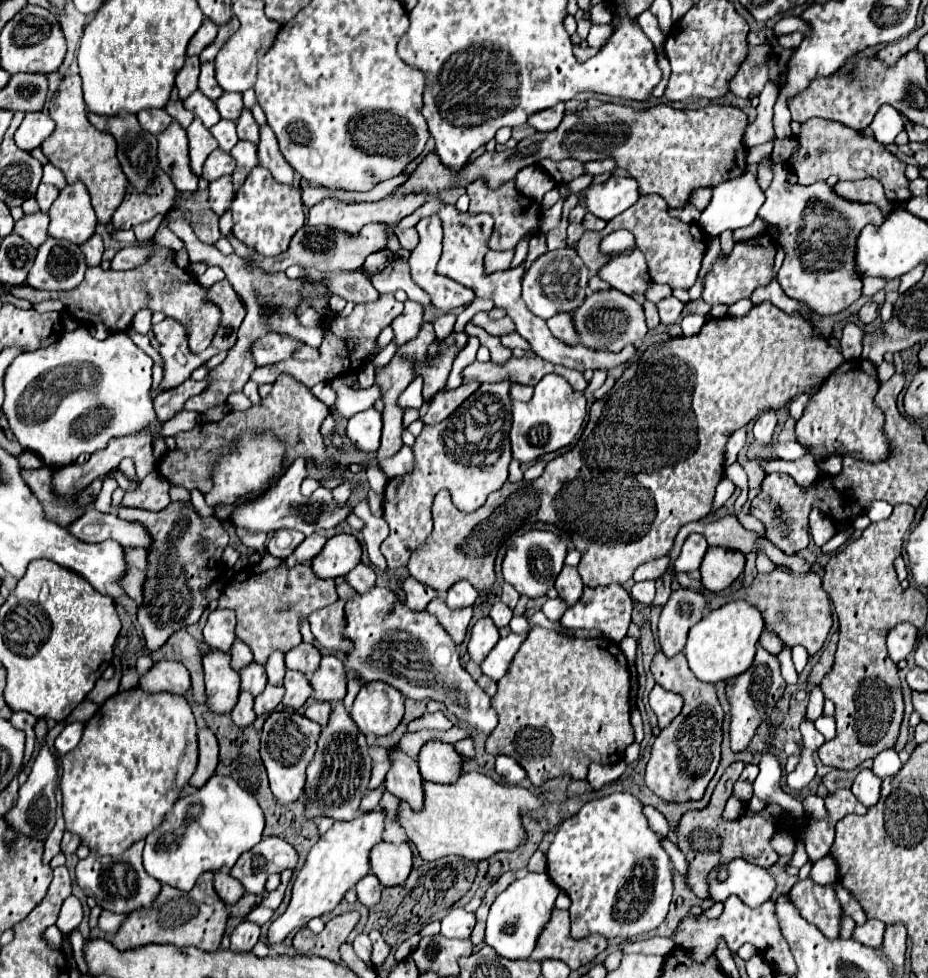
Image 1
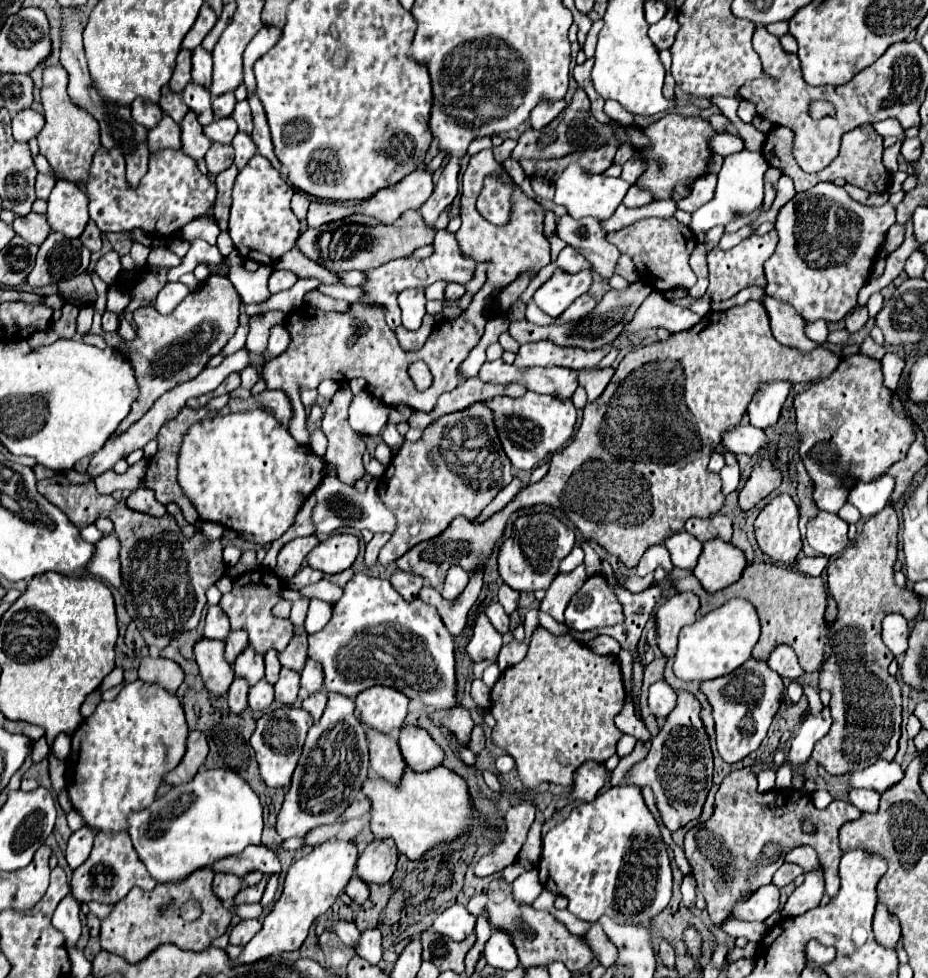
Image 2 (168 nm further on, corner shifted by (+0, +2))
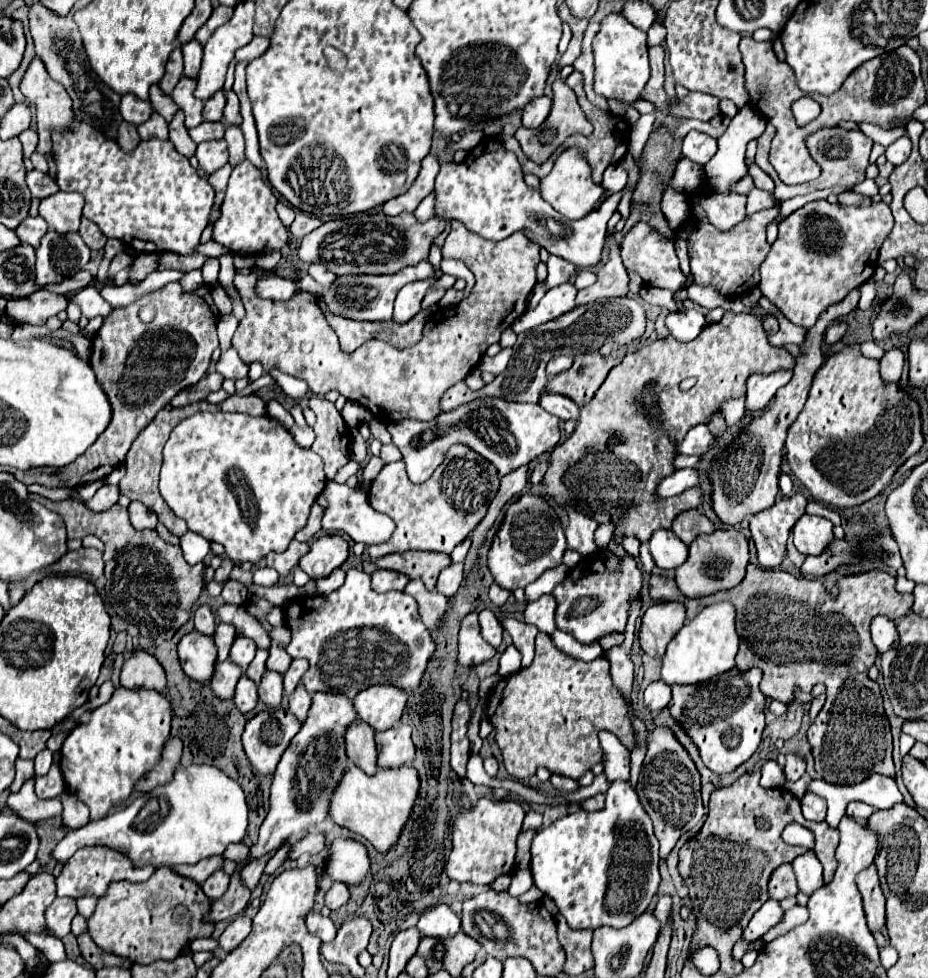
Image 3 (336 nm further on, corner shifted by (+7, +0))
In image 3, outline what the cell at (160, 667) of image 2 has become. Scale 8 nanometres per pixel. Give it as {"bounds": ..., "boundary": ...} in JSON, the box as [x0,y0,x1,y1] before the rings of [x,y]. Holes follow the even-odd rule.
{"bounds":[119,651,165,689],"boundary":[[[137,651],[131,659],[127,659],[123,663],[119,679],[121,687],[125,689],[165,689],[165,671],[161,669],[161,663],[147,651]]]}

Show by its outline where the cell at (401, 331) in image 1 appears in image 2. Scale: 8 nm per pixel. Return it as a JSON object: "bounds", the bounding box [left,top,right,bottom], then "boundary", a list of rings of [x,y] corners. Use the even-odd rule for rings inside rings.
{"bounds":[398,289,426,331],"boundary":[[[406,289],[398,295],[398,305],[402,309],[402,327],[414,331],[420,327],[422,317],[426,315],[426,297],[424,289]]]}

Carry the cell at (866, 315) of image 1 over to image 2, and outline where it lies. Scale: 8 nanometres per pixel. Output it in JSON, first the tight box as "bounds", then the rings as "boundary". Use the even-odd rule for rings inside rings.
{"bounds":[846,307,868,333],"boundary":[[[856,307],[848,317],[846,317],[846,329],[850,333],[860,331],[868,321],[868,309],[866,307]]]}

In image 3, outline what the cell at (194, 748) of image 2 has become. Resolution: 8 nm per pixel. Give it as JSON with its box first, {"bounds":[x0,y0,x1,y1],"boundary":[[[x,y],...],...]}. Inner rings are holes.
{"bounds":[135,737,183,793],"boundary":[[[171,737],[171,739],[165,743],[163,751],[161,751],[159,763],[135,783],[135,789],[141,791],[141,793],[149,793],[149,791],[155,789],[157,785],[163,785],[163,783],[171,781],[171,777],[173,777],[173,773],[175,773],[175,769],[177,769],[177,765],[179,765],[179,761],[181,761],[181,753],[183,753],[183,743],[181,743],[181,739]]]}

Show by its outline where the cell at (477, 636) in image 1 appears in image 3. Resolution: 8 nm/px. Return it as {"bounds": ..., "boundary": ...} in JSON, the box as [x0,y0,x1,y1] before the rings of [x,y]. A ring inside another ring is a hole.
{"bounds":[459,613,495,667],"boundary":[[[469,613],[461,621],[461,631],[459,631],[459,665],[463,667],[473,667],[479,663],[485,663],[495,655],[495,649],[481,637],[477,613]]]}

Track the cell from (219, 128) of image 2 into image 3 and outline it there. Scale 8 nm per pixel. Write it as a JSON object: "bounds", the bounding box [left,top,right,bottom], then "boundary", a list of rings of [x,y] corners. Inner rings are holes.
{"bounds":[189,123,225,143],"boundary":[[[201,123],[189,129],[189,137],[195,143],[203,143],[203,141],[213,141],[213,139],[223,139],[223,131],[225,131],[223,123]]]}

